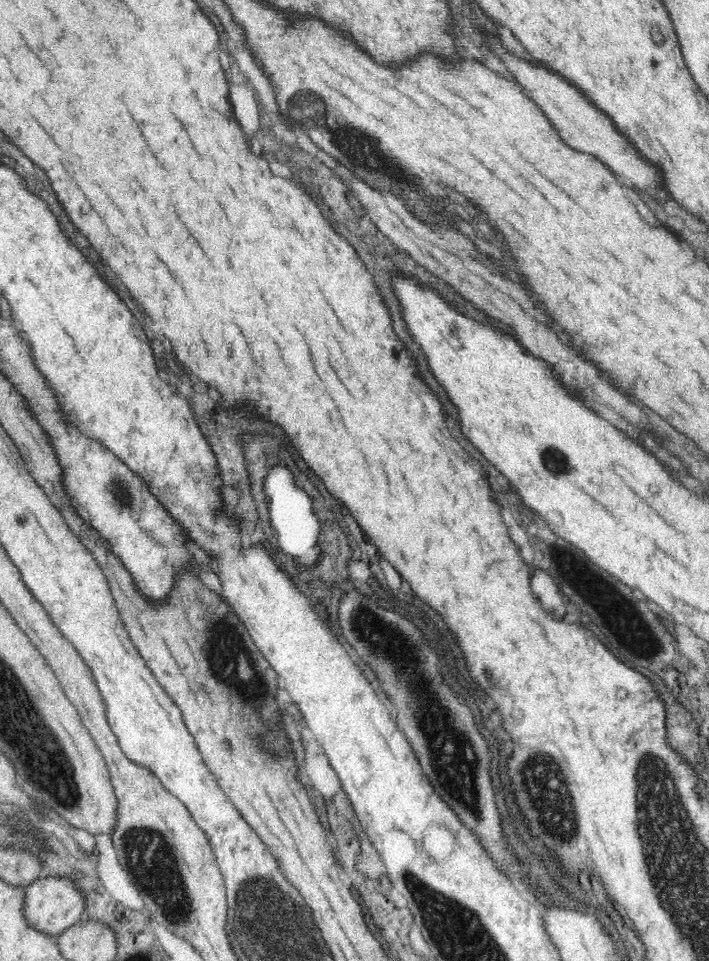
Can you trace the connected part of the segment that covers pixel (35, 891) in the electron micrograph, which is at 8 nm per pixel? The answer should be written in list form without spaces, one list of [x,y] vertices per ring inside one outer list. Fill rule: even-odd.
[[[65,876],[40,877],[25,887],[23,915],[38,932],[57,937],[85,916],[85,894]]]

